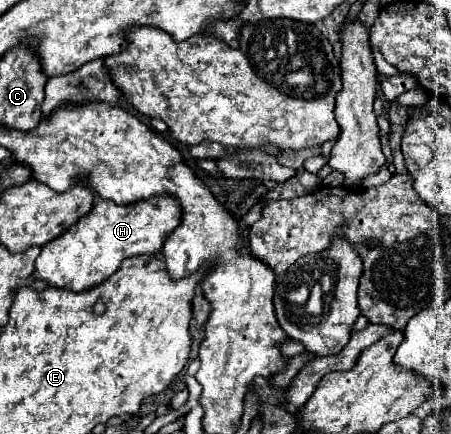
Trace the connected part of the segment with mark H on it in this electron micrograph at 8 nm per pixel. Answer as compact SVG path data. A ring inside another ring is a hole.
M158 195L150 201L138 201L134 205L114 205L114 201L96 199L92 211L82 221L70 227L60 237L42 247L36 259L34 279L46 281L50 287L88 291L102 285L124 259L138 255L158 253L166 235L180 223L180 203L176 197Z

